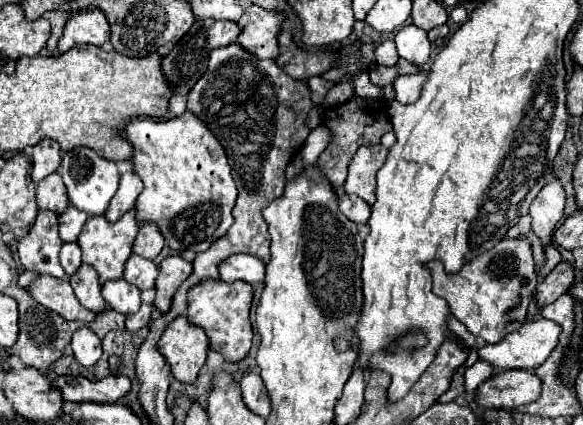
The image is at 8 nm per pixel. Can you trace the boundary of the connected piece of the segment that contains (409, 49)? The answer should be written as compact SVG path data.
M407 25L395 35L395 43L397 43L397 53L401 59L405 59L417 67L421 67L429 61L431 43L427 39L427 31L419 29L415 25Z

